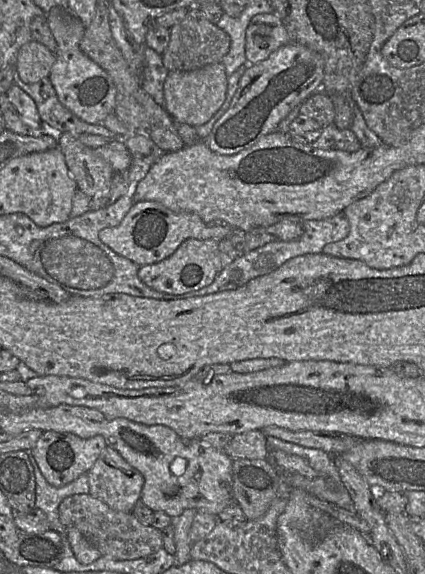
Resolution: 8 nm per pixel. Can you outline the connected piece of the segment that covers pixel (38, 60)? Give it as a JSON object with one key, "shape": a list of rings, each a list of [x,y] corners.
{"shape":[[[31,40],[18,51],[16,69],[21,80],[33,84],[49,76],[56,56],[45,45]]]}

